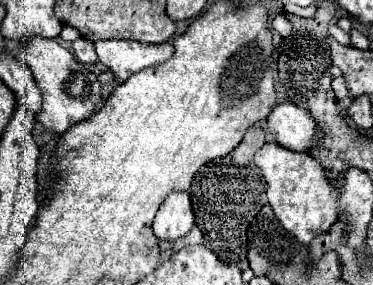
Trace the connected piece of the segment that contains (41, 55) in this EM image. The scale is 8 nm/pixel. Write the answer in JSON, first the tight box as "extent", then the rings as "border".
{"extent":[16,36,102,134],"border":[[[32,36],[22,46],[22,50],[16,54],[16,58],[26,62],[34,74],[36,86],[42,92],[42,110],[38,112],[36,120],[42,122],[50,132],[56,132],[56,134],[66,132],[76,122],[86,120],[98,106],[100,96],[102,96],[102,86],[100,86],[96,74],[92,70],[88,70],[84,64],[80,64],[76,60],[76,56],[70,54],[56,40]]]}

